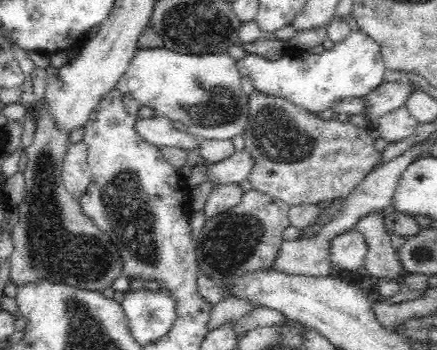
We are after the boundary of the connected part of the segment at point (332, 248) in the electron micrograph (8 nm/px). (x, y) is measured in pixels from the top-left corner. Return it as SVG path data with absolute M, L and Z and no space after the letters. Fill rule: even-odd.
M354 228L329 241L329 260L331 267L355 271L364 261L367 253L367 242L361 233Z

